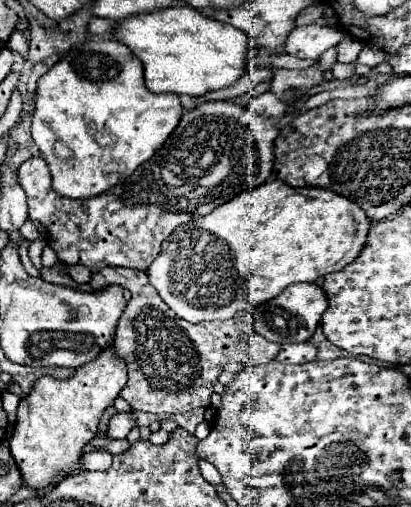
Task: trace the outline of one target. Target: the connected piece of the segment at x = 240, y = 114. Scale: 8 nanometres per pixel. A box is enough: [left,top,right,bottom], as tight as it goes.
[17,102,309,272]

